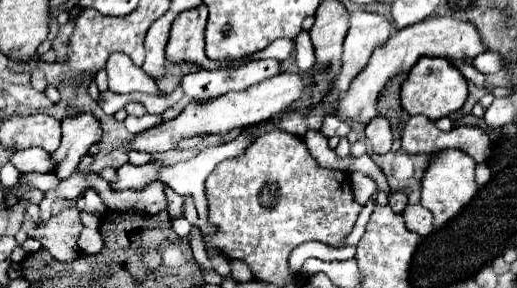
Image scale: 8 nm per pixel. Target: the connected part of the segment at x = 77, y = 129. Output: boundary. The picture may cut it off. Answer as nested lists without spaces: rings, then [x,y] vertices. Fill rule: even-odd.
[[[80,113],[74,119],[62,121],[62,143],[52,153],[52,159],[58,163],[56,173],[60,179],[66,179],[74,173],[74,169],[80,163],[80,157],[100,141],[102,137],[102,125],[96,115],[92,113]]]

